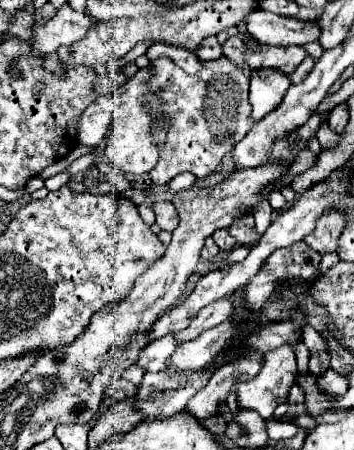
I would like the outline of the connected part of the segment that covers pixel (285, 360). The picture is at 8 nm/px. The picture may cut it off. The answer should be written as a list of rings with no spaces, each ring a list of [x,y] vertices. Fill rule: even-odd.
[[[284,343],[264,355],[262,369],[254,379],[238,383],[238,405],[254,409],[262,417],[272,417],[274,407],[286,401],[288,391],[296,381],[296,373],[294,345]]]

